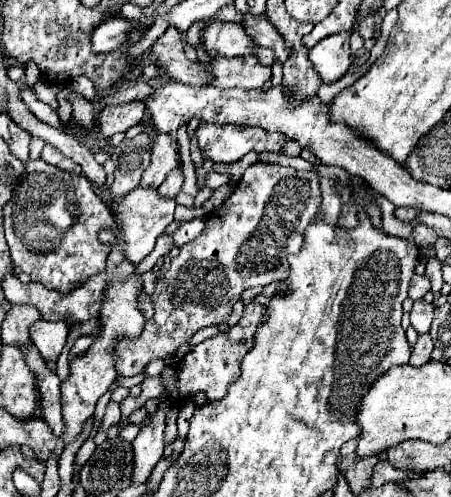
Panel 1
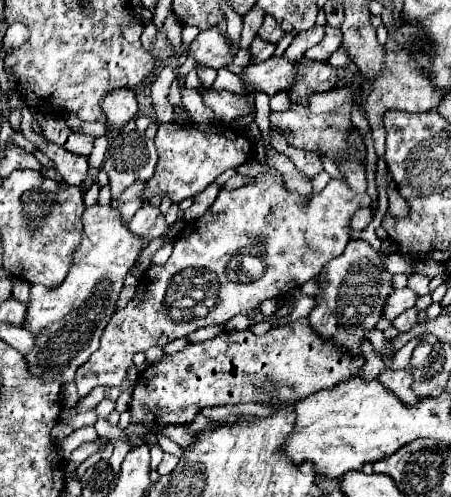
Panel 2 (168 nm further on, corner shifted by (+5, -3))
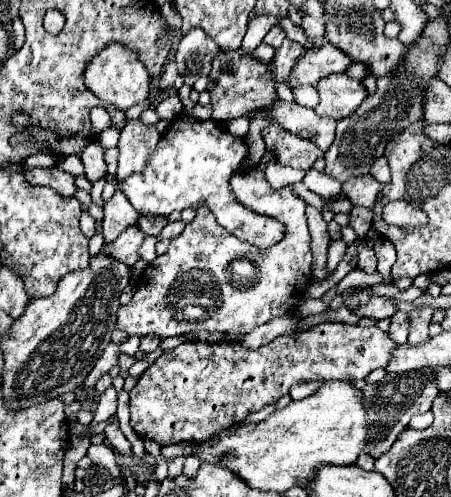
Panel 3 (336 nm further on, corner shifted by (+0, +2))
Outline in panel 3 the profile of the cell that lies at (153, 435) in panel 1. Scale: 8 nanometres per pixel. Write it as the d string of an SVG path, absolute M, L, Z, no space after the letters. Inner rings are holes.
M114 417L114 421L110 423L110 425L106 425L104 437L106 437L106 443L118 453L122 453L122 455L132 455L131 444L120 430L119 421L116 417Z

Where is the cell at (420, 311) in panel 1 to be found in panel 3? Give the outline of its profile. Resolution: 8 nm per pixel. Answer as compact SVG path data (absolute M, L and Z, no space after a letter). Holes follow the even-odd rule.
M396 311L392 315L392 325L388 329L388 335L398 345L406 343L406 339L408 339L408 317L404 317L404 311Z

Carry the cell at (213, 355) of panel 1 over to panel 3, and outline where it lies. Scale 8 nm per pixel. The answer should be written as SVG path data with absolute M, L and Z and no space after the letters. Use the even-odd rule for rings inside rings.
M320 323L308 331L294 335L282 335L260 349L246 349L240 343L202 343L186 341L166 353L162 353L154 365L150 365L134 389L130 391L130 425L142 437L156 441L160 447L176 443L200 443L214 437L218 431L246 419L246 415L260 411L264 405L276 403L282 395L288 395L290 387L300 381L362 381L370 371L388 365L388 357L396 343L378 327L354 327L344 323Z

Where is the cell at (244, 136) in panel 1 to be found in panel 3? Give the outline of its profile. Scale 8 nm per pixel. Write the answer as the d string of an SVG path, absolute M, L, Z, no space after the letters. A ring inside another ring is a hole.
M188 115L178 117L162 135L156 149L148 157L146 167L140 173L128 175L120 189L140 215L170 215L172 211L208 207L216 221L236 235L240 241L256 245L260 249L276 245L284 237L284 225L274 217L254 213L240 205L230 189L230 177L240 169L248 157L244 139L230 135L216 121L200 121Z

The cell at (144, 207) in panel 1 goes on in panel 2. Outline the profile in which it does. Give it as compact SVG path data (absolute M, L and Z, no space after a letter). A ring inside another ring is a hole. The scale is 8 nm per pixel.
M95 202L83 212L83 230L85 238L75 252L67 280L55 290L31 286L31 302L27 306L27 330L39 334L39 344L27 354L27 362L35 374L59 384L71 382L75 370L99 348L99 338L113 316L125 276L145 246L145 238L129 230L115 206L101 206Z

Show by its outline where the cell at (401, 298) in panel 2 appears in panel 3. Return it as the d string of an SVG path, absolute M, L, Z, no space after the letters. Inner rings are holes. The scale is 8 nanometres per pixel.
M372 297L366 305L358 305L350 309L358 317L372 317L372 319L386 319L396 313L396 307L390 297Z

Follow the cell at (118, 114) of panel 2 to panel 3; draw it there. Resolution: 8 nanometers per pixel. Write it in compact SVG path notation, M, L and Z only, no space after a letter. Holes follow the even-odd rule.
M112 43L108 45L108 49L102 49L96 57L90 59L88 69L84 71L84 85L102 101L116 105L118 109L126 111L128 107L142 103L148 99L148 91L150 91L150 75L144 67L144 63L140 61L138 53L126 45L120 43Z

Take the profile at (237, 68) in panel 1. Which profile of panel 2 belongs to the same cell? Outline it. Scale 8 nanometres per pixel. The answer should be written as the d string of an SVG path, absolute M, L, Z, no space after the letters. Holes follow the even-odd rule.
M271 56L265 62L249 64L241 72L241 80L255 92L267 92L273 96L277 90L287 90L293 82L295 66L283 56Z

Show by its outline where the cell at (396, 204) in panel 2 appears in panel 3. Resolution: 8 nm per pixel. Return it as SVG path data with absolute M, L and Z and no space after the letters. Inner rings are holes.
M386 157L378 158L373 164L370 175L377 181L383 184L388 184L391 181L391 173Z

